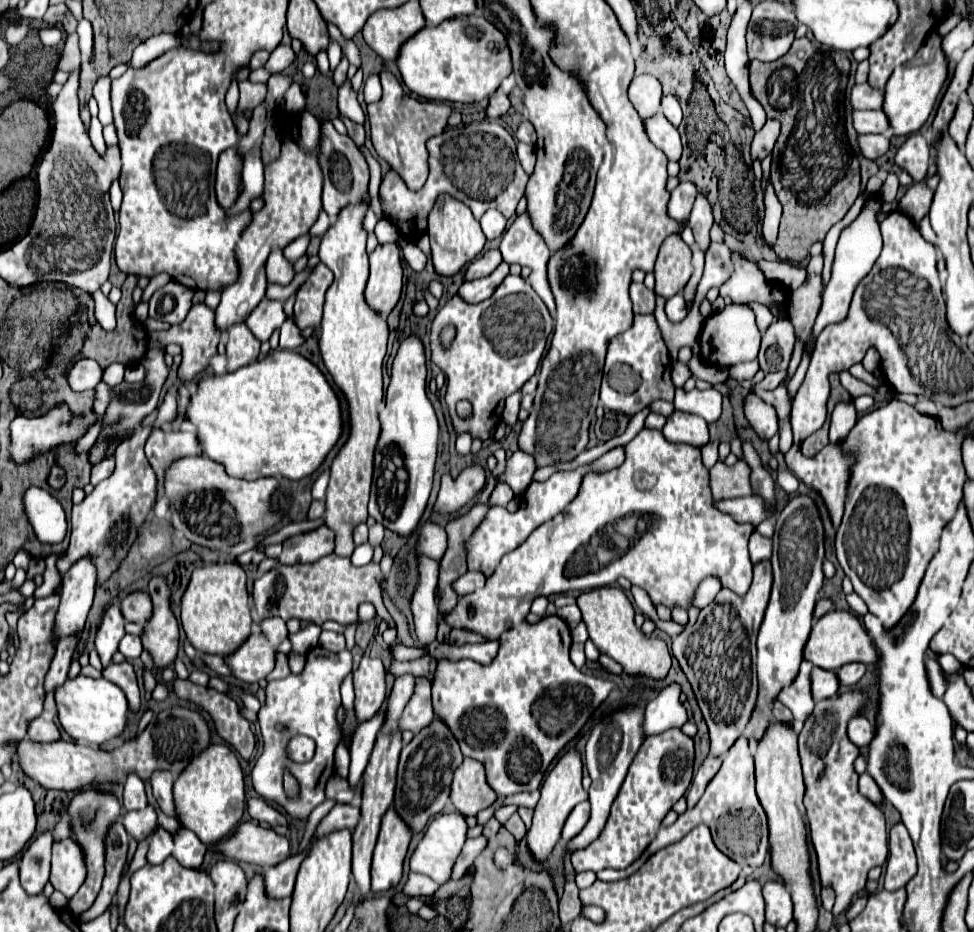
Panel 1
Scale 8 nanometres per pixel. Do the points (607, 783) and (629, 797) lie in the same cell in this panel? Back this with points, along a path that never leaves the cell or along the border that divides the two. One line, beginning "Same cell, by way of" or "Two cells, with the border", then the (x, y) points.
Two cells, with the border (571, 855), (578, 850), (591, 846), (602, 833), (610, 815), (612, 804), (626, 779), (630, 764), (646, 738)

